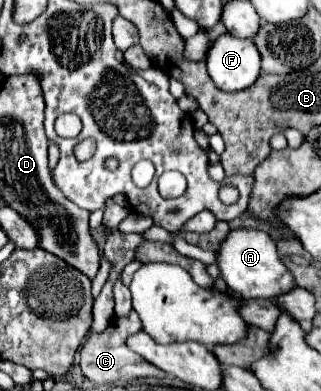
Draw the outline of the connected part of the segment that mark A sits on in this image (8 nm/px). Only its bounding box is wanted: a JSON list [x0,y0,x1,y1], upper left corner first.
[216,229,296,299]

